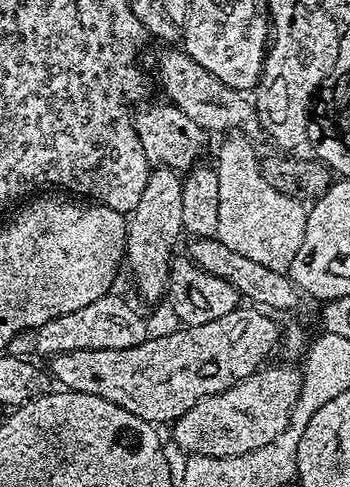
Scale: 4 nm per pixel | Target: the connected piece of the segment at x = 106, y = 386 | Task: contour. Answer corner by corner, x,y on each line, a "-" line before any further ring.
239,305
231,313
225,314
224,317
215,317
215,321
207,321
207,325
182,326
181,331
173,331
170,335
157,335
154,339
153,336
147,337
139,345
131,345
131,349
75,349
71,353
59,353
48,360
47,370
64,390
87,393
91,397
103,397
107,401
111,401
111,405
119,405
119,409
127,409
127,413
135,413
135,417
143,417
143,421
154,425
162,425
161,423
172,425
176,419
183,417
183,413
187,413
187,409
191,409
191,405
203,401
203,397
223,393
223,389
231,389
231,385
242,383
247,377
251,377
255,372
266,366
268,359
265,358
276,347
279,347
279,331
277,335
277,323
272,318
276,319
272,314
266,313
256,306

